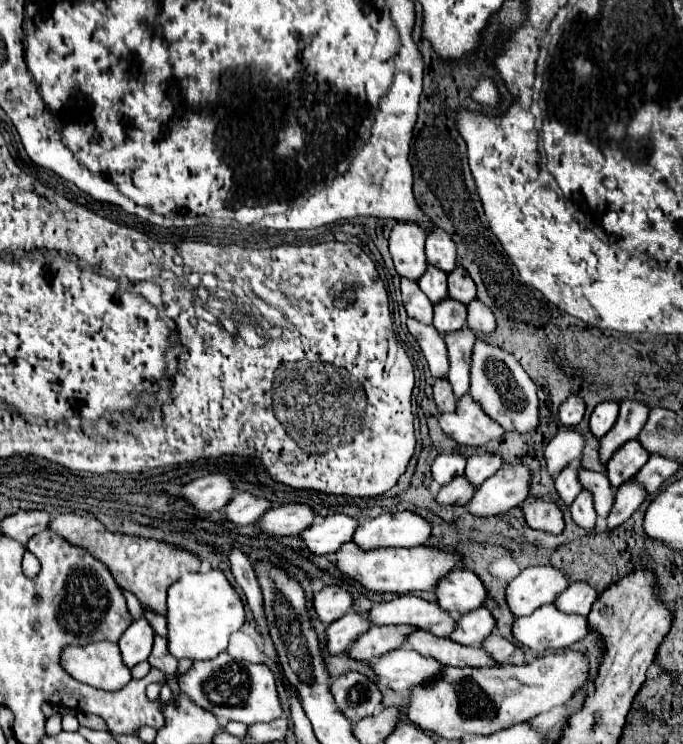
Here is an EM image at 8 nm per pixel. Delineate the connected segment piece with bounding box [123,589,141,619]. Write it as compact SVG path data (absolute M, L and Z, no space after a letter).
M123 589L123 595L125 595L125 599L127 599L129 613L133 615L133 619L139 619L139 617L141 617L141 603L139 603L139 599L137 599L135 595L131 595L129 591L125 591L125 589Z

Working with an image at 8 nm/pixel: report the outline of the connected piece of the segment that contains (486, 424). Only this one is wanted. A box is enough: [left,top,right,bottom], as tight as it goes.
[439,395,505,447]

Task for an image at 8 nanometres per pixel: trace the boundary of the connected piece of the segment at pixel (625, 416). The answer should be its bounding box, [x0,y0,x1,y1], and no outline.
[599,401,649,465]

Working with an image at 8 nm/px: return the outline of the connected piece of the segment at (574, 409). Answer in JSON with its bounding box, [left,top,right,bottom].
[559,395,585,429]

